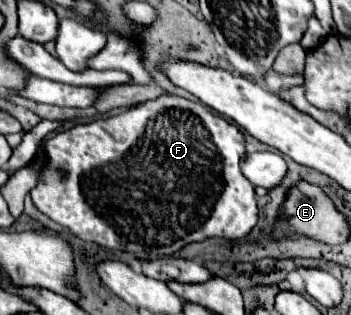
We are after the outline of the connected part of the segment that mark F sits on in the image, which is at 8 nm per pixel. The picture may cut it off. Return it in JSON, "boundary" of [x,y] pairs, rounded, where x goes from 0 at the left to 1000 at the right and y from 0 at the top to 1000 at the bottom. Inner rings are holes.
{"boundary":[[[470,295],[447,314],[390,327],[345,365],[214,397],[134,441],[128,479],[145,543],[88,600],[88,625],[117,676],[191,721],[225,759],[396,816],[476,816],[521,778],[590,752],[698,765],[732,708],[732,644],[715,575],[681,537],[681,511],[698,492],[692,454],[687,410],[590,333]],[[162,537],[185,537],[191,568],[174,575]]]}

